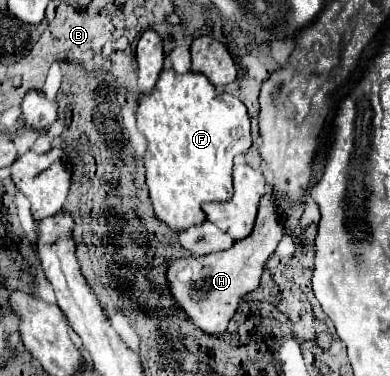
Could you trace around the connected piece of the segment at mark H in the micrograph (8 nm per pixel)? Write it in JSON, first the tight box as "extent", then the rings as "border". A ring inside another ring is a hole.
{"extent":[167,189,285,335],"border":[[[267,189],[259,203],[255,229],[247,239],[237,241],[229,251],[209,253],[203,257],[185,257],[169,263],[167,281],[171,285],[173,299],[199,329],[213,335],[223,333],[241,297],[259,287],[265,261],[275,253],[283,233],[285,233],[285,223],[283,223],[281,207],[277,203],[273,189]]]}

